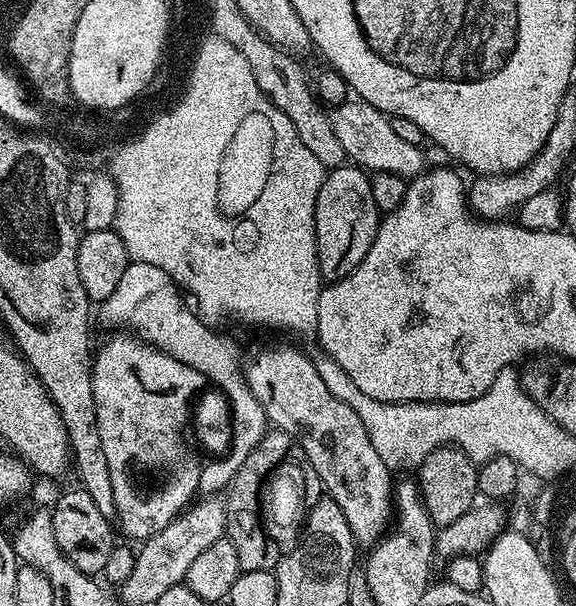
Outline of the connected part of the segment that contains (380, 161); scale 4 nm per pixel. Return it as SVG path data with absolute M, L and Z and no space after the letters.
M348 98L343 104L334 105L329 112L333 130L344 148L348 161L368 173L392 172L404 178L414 178L424 171L423 148L410 144L395 133L387 113L369 106L358 98Z

